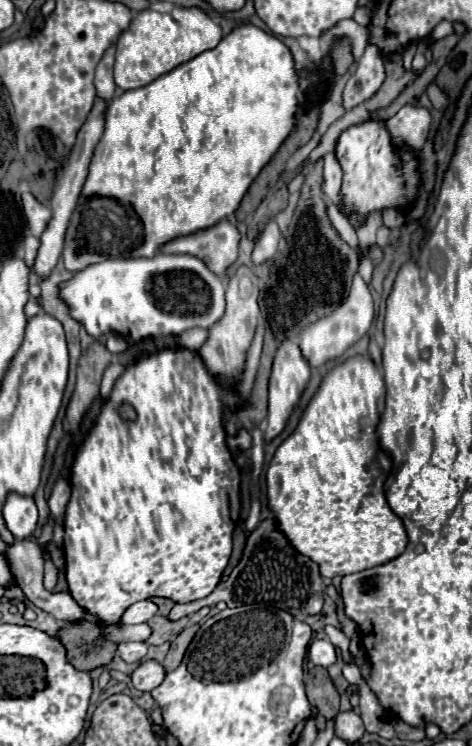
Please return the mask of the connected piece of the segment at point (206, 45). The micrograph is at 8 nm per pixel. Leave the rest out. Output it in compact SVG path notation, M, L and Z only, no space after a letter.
M175 7L172 13L158 13L152 9L140 11L128 29L118 37L114 81L120 89L138 89L174 67L194 59L202 51L214 49L222 39L222 29L198 7Z

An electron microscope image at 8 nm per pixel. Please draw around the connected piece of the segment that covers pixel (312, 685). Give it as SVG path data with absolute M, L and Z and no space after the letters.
M312 667L306 677L308 699L326 719L334 719L340 709L340 693L324 667Z

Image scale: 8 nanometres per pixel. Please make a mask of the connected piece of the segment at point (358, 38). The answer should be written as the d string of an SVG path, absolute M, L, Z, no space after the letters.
M352 18L345 19L336 24L332 29L328 30L328 33L322 37L322 39L338 39L344 38L350 42L353 47L354 64L350 67L350 73L355 72L357 63L364 53L367 45L367 28L362 27L356 23Z

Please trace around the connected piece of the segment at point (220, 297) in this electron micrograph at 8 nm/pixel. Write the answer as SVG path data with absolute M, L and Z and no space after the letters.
M160 255L138 259L106 259L76 271L72 279L58 285L58 297L68 307L70 317L76 319L88 335L100 337L110 331L130 335L134 341L160 335L180 335L192 327L212 327L224 315L224 285L218 275L208 271L200 259L192 255Z

